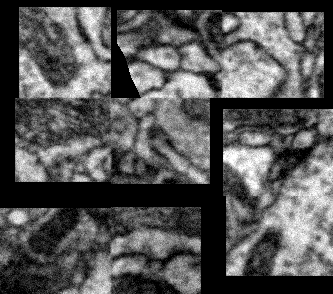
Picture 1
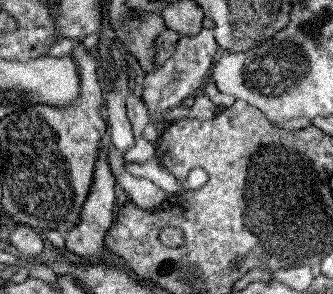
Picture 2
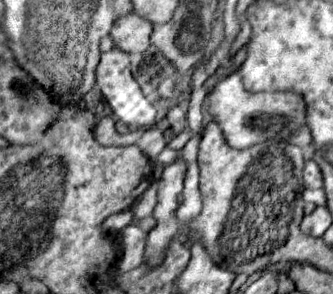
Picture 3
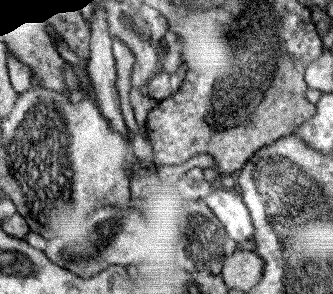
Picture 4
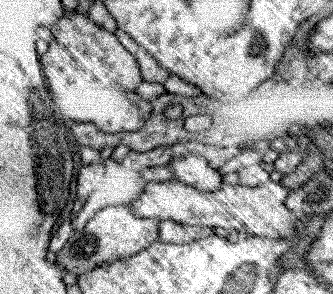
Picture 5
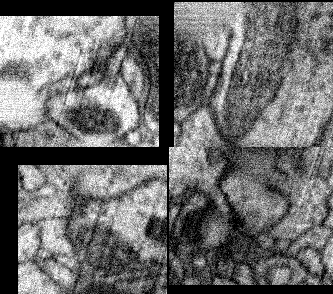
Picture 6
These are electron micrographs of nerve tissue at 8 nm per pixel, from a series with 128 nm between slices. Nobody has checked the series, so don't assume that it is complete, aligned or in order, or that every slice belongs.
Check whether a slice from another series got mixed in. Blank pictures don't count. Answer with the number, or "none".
none

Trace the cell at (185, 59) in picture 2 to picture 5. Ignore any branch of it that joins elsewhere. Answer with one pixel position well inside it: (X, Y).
(44, 2)

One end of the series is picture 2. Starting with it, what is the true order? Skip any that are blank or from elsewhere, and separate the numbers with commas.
2, 3, 4, 1, 6, 5

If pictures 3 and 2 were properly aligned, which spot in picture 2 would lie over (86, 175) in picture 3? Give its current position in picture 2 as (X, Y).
(219, 150)

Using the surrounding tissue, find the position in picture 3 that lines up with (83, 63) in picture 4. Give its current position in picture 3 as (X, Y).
(167, 282)

